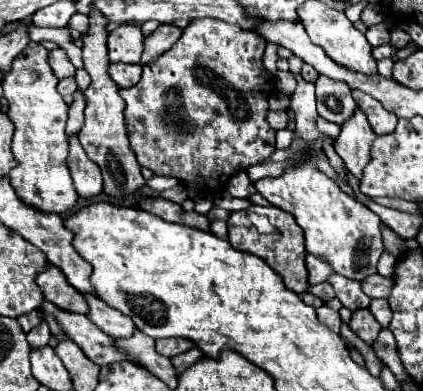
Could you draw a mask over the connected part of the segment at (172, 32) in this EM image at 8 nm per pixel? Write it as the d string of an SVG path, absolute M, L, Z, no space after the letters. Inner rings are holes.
M160 25L150 37L146 37L144 53L142 53L142 65L150 63L158 55L162 55L168 47L172 47L182 35L182 29L176 25Z

